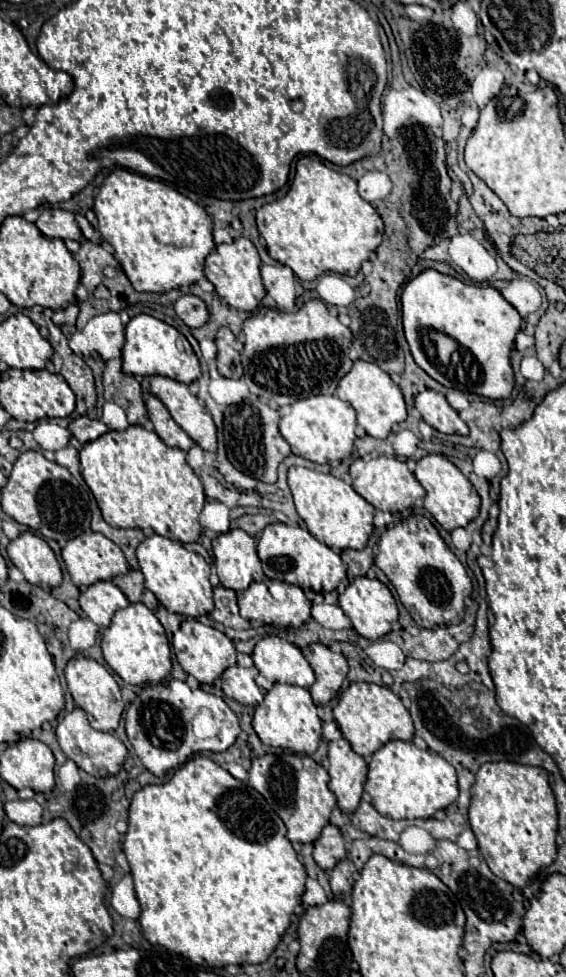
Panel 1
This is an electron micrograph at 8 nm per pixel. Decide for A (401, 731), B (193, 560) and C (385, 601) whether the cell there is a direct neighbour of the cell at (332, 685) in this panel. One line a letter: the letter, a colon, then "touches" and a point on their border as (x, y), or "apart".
A: touches (339, 693)
B: apart
C: apart

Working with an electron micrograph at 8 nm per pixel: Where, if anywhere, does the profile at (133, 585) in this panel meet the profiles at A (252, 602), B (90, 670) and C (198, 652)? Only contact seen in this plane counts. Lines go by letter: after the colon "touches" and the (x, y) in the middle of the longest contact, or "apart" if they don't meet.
A: apart
B: apart
C: apart

